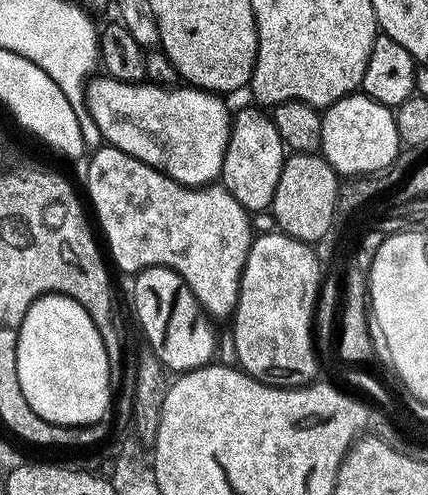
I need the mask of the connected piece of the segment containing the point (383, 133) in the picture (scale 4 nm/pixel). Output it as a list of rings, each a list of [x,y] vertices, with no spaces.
[[[362,93],[346,95],[322,112],[321,154],[340,176],[368,175],[385,169],[401,150],[392,108]]]

